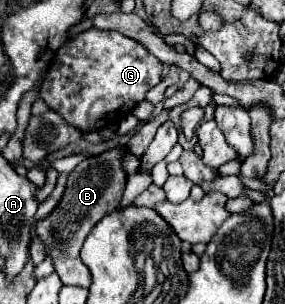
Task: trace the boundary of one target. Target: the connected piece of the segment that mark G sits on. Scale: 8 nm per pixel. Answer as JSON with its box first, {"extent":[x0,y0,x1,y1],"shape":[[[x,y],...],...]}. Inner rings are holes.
{"extent":[39,27,163,133],"shape":[[[91,27],[57,51],[39,95],[49,109],[59,111],[69,125],[89,133],[117,125],[117,119],[131,113],[133,107],[145,99],[145,93],[161,83],[161,73],[163,63],[141,43],[119,31]]]}

